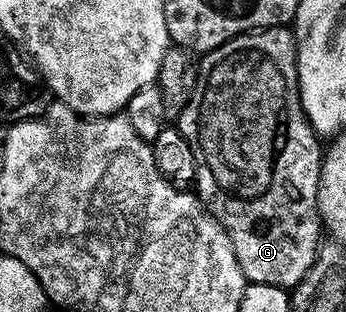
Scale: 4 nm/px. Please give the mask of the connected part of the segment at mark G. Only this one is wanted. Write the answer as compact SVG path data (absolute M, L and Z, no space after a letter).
M288 26L267 27L260 31L250 31L236 35L234 39L226 41L227 53L231 53L235 49L241 49L241 47L251 47L251 45L265 49L265 43L269 43L269 45L287 43L285 49L281 51L285 55L285 61L279 65L281 71L283 71L285 91L283 91L283 99L281 99L281 105L279 105L277 115L275 115L273 135L271 135L271 145L279 145L277 157L281 157L279 165L277 165L275 183L267 185L261 193L255 193L253 197L235 197L235 191L225 191L225 185L213 185L217 175L213 173L213 169L209 165L209 159L199 157L199 155L203 155L203 153L199 153L201 151L199 147L190 147L196 167L195 194L205 204L206 211L228 233L233 252L237 258L237 264L246 280L253 283L270 283L280 287L300 289L309 280L309 270L317 256L317 249L323 242L323 236L321 236L321 231L323 235L323 220L320 211L317 209L317 192L321 190L323 147L317 144L319 136L314 131L313 126L310 125L308 117L305 116L305 110L301 108L301 89L297 84L297 37Z

